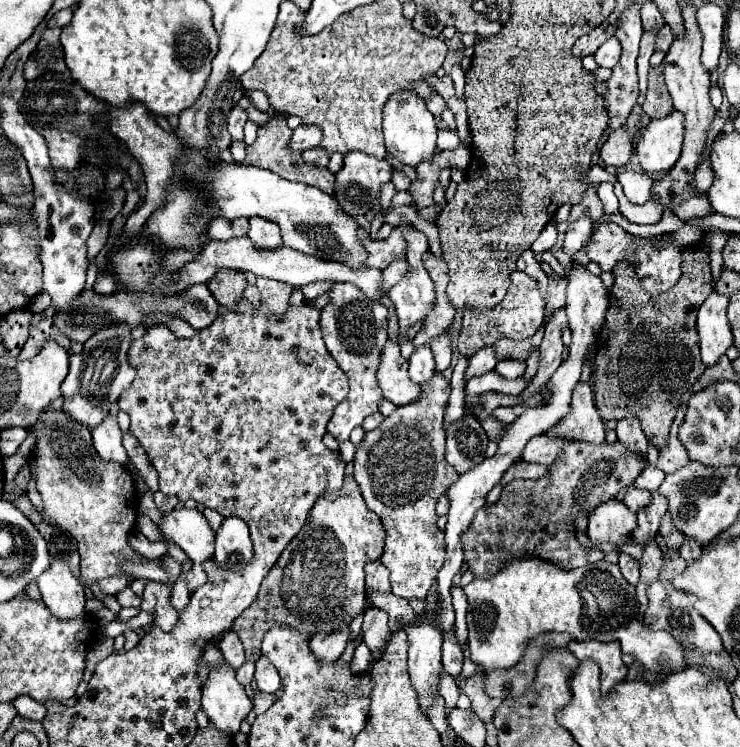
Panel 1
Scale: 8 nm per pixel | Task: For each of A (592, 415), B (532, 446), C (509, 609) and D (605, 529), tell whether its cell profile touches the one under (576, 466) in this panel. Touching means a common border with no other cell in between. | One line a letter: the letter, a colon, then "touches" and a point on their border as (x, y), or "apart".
A: touches (588, 442)
B: touches (560, 452)
C: touches (540, 559)
D: touches (599, 505)

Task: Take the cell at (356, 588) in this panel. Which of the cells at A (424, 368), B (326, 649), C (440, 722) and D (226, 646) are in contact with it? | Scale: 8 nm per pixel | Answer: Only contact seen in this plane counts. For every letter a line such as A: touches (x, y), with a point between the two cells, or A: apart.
A: apart
B: touches (329, 633)
C: apart
D: touches (241, 644)

